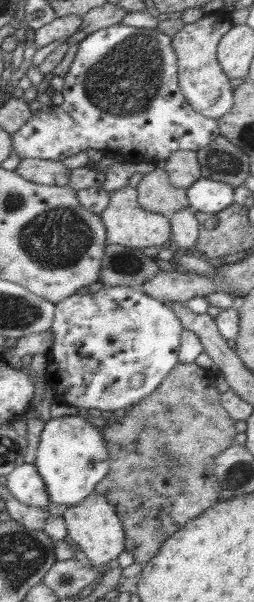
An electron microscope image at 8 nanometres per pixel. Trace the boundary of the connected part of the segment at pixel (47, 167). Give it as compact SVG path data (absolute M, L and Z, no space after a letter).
M23 158L16 169L26 179L36 183L71 185L71 168L65 162L42 158Z

